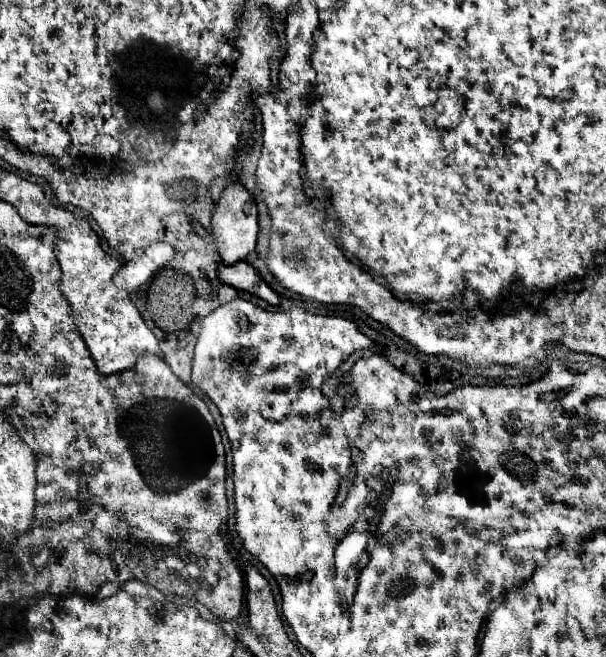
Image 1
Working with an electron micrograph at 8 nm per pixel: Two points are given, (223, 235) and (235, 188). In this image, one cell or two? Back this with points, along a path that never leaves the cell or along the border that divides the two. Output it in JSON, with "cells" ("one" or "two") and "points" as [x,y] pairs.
{"cells":"one","points":[[228,212]]}

